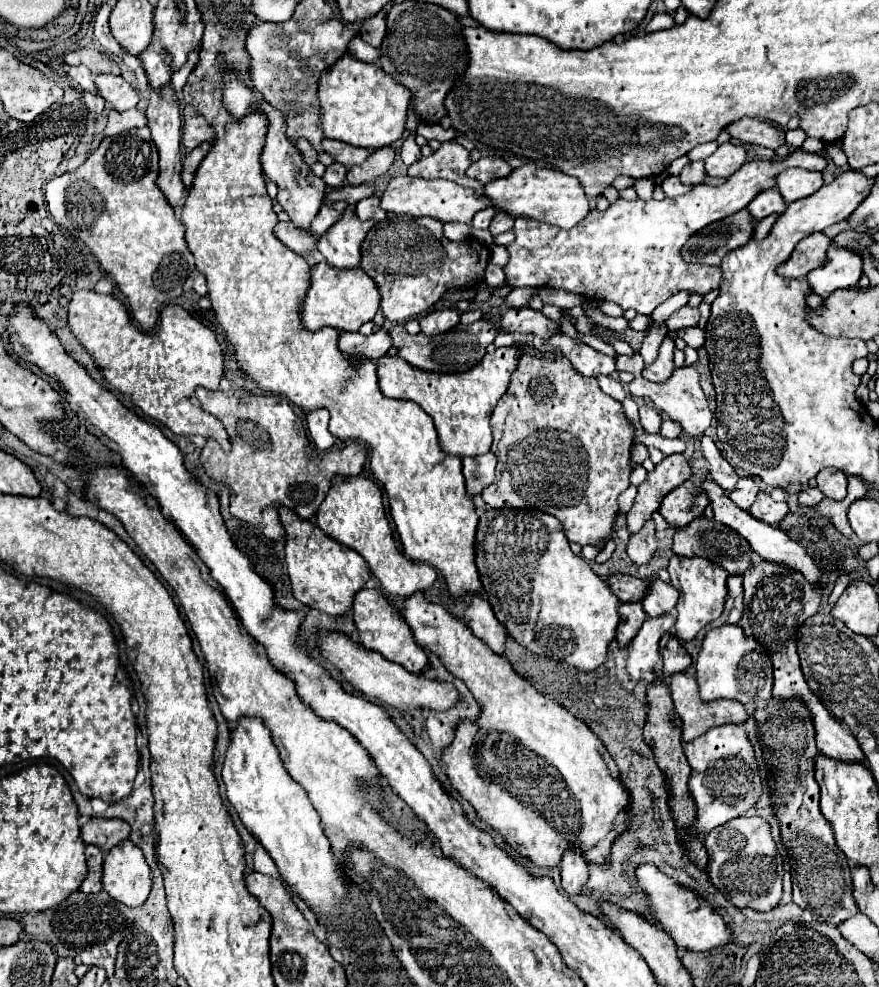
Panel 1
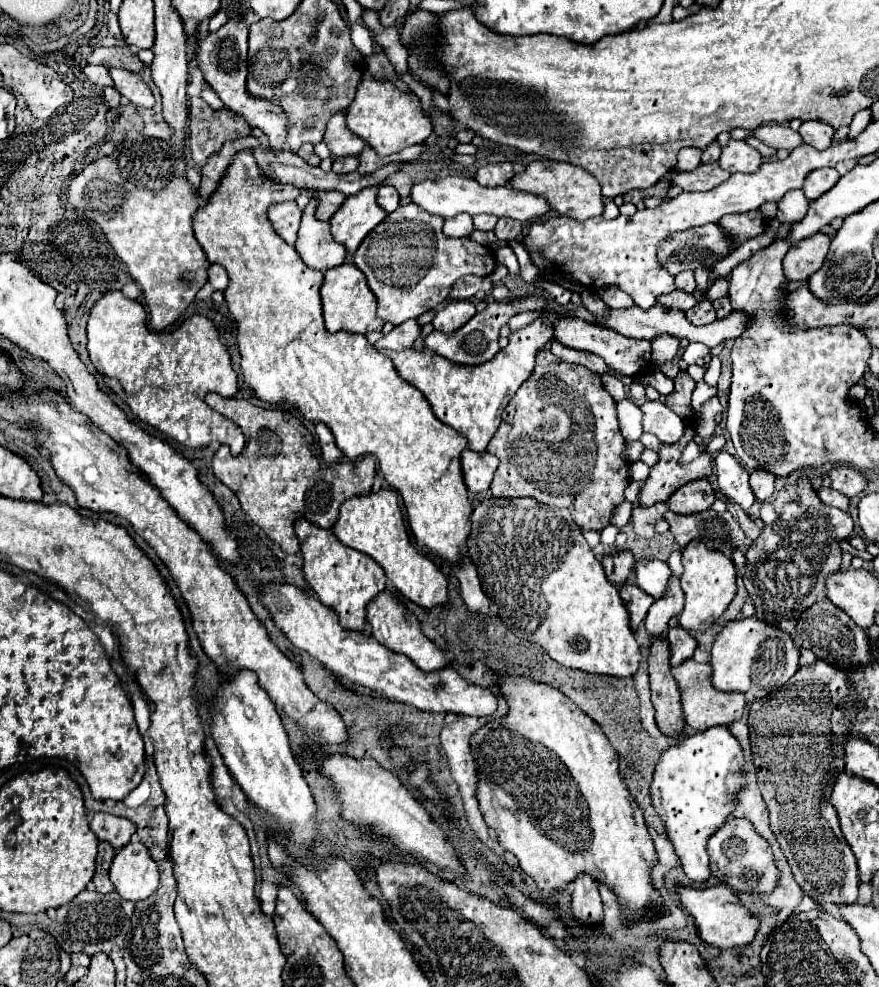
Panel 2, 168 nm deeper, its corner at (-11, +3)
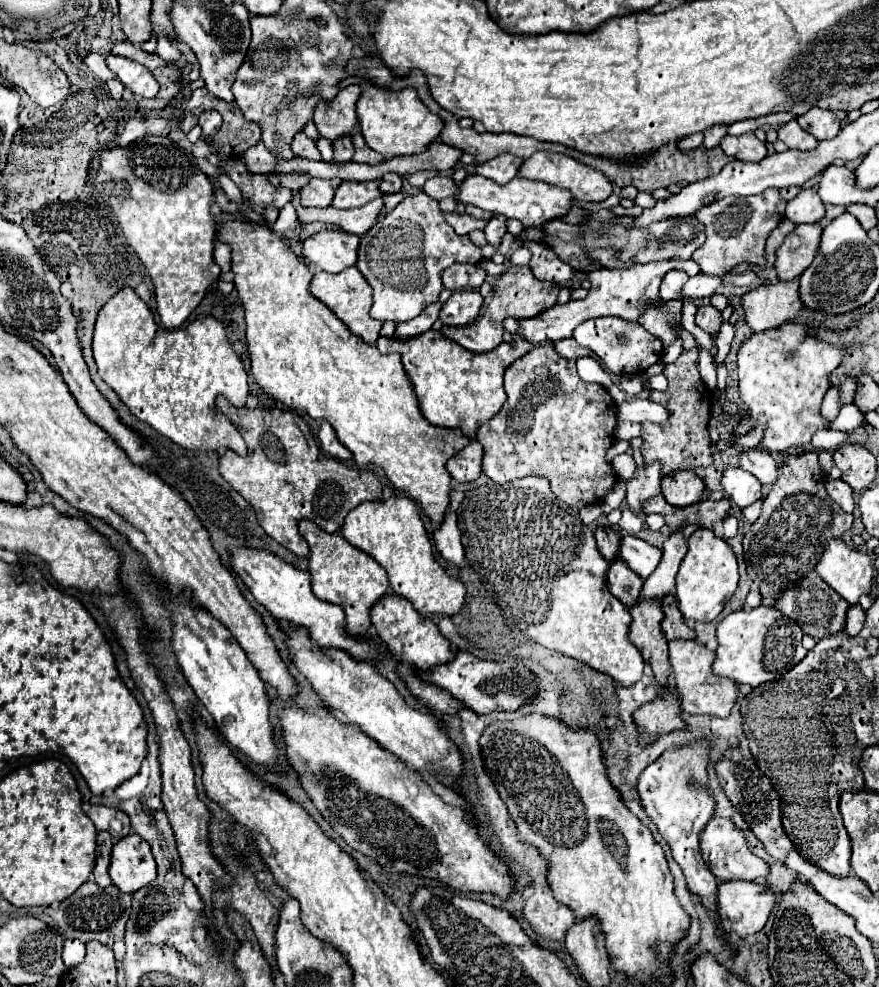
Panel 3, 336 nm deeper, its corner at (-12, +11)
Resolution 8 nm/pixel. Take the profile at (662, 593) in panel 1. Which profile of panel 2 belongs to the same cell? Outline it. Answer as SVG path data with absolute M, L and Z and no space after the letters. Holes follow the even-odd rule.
M641 560L635 564L635 584L653 598L661 598L669 586L671 570L661 560Z

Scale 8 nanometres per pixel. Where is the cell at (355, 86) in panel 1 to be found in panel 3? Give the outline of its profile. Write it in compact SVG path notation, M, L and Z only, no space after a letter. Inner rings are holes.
M368 86L360 100L358 100L358 122L360 122L360 132L366 140L366 144L380 152L382 156L410 156L410 154L420 154L434 142L442 128L444 122L440 116L432 114L418 98L414 88L404 88L402 92L392 92L386 88L378 86Z

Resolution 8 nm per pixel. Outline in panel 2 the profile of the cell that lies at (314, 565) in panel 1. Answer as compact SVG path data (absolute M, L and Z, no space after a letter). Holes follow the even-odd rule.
M299 518L295 522L295 532L303 554L303 574L317 598L331 610L337 612L339 622L347 630L363 630L365 606L385 588L385 572L373 558L341 544L331 530L319 528L313 522Z

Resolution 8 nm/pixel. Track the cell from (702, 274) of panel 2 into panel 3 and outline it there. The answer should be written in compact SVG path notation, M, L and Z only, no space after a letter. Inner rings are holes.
M764 190L756 196L730 196L720 198L712 206L698 210L696 218L706 228L706 242L692 254L692 260L700 266L704 274L724 276L742 262L756 264L758 270L766 270L764 246L770 232L784 218L786 200L778 190Z

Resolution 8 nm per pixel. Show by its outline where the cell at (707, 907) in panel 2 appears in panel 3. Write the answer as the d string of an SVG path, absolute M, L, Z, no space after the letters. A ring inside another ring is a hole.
M736 880L718 884L718 916L728 934L736 932L744 938L760 932L774 904L776 896L764 882Z

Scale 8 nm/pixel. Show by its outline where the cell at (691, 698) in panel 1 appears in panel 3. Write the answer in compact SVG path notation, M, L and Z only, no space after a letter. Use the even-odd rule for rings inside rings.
M673 640L668 642L669 661L672 666L676 690L682 698L682 710L688 714L710 714L726 718L736 704L738 686L730 678L720 678L712 674L712 662L716 658L704 644L698 640Z

